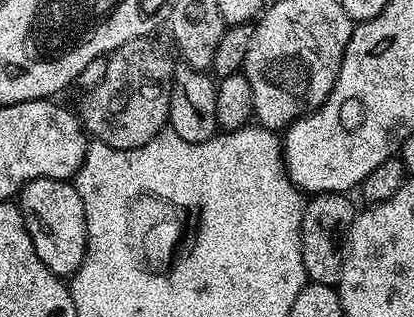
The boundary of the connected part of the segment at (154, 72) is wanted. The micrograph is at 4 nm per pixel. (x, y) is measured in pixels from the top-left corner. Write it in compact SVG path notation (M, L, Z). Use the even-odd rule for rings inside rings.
M146 37L133 40L121 48L117 48L107 58L105 77L101 84L97 84L92 90L86 91L77 105L77 113L82 121L84 130L96 142L109 144L109 148L128 150L129 148L141 148L141 144L149 144L153 136L165 129L168 125L169 104L171 103L171 87L173 75L177 69L176 63L171 63L171 58L159 46L154 46Z

